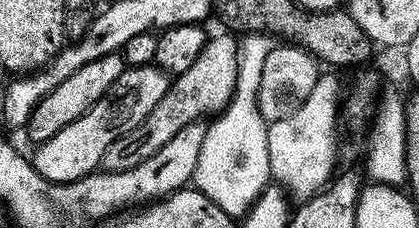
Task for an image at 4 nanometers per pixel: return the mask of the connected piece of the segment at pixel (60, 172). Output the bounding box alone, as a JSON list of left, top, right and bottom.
[34,64,169,184]

